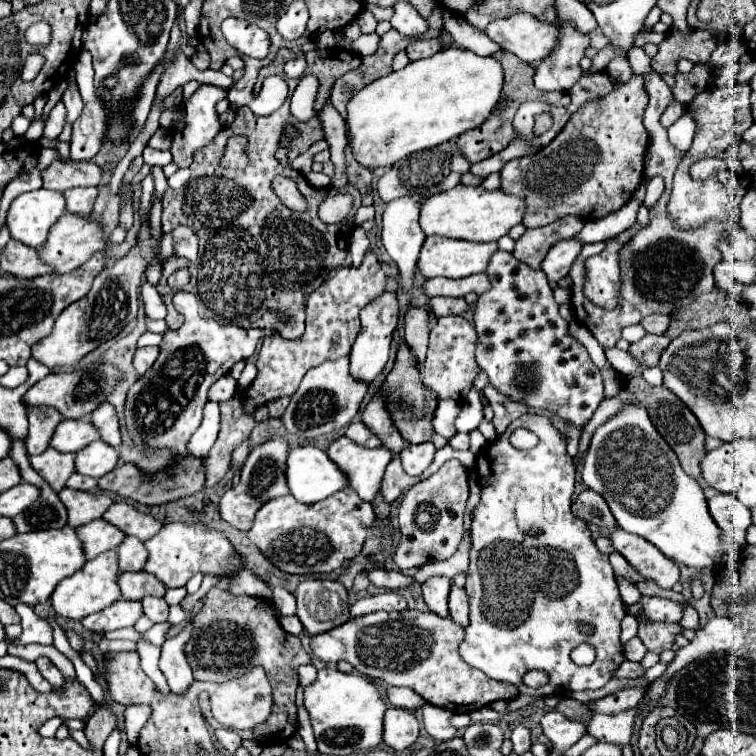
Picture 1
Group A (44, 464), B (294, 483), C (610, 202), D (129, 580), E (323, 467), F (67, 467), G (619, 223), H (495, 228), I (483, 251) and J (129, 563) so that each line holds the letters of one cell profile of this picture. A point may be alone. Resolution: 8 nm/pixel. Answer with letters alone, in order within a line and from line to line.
A F
B E
C
D
G
H
I
J

